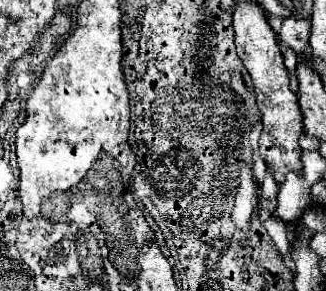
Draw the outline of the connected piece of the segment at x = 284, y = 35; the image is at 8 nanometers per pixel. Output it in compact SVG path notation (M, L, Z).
M284 18L280 32L280 42L284 42L288 48L294 50L294 54L302 56L308 46L310 38L310 20L296 20L296 18Z

